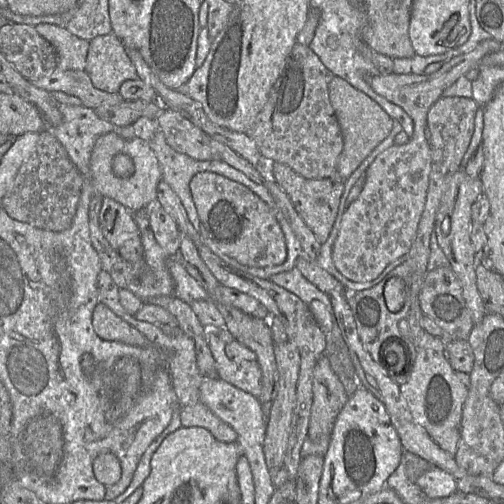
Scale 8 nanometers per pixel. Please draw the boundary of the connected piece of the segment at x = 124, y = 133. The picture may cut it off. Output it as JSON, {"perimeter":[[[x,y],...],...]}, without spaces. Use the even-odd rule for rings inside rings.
{"perimeter":[[[59,105],[59,109],[62,123],[51,132],[83,176],[88,176],[91,152],[98,137],[112,132],[126,140],[136,137],[133,124],[117,127],[83,105]]]}

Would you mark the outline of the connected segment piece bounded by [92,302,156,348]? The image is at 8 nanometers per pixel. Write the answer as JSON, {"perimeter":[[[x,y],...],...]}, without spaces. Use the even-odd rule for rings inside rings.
{"perimeter":[[[98,303],[92,314],[95,333],[103,340],[119,341],[141,348],[156,347],[145,335],[129,325],[105,304]]]}

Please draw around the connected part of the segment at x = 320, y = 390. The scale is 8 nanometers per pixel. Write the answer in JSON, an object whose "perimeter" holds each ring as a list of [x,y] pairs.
{"perimeter":[[[324,353],[317,359],[313,377],[313,402],[307,437],[318,441],[324,437],[331,438],[336,419],[347,403],[350,395],[345,386],[330,366],[328,356]]]}

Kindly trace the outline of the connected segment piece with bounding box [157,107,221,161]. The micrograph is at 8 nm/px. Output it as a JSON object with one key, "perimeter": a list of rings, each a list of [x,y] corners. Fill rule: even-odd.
{"perimeter":[[[164,107],[157,117],[157,122],[167,144],[177,152],[200,161],[221,159],[218,152],[211,146],[212,138],[179,112]]]}

